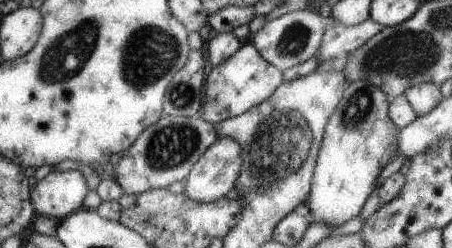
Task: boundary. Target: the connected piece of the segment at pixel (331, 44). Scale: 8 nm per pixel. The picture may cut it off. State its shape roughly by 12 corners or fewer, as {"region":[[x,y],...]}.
{"region":[[331,16],[318,65],[346,57],[383,29],[371,18],[352,26]]}

